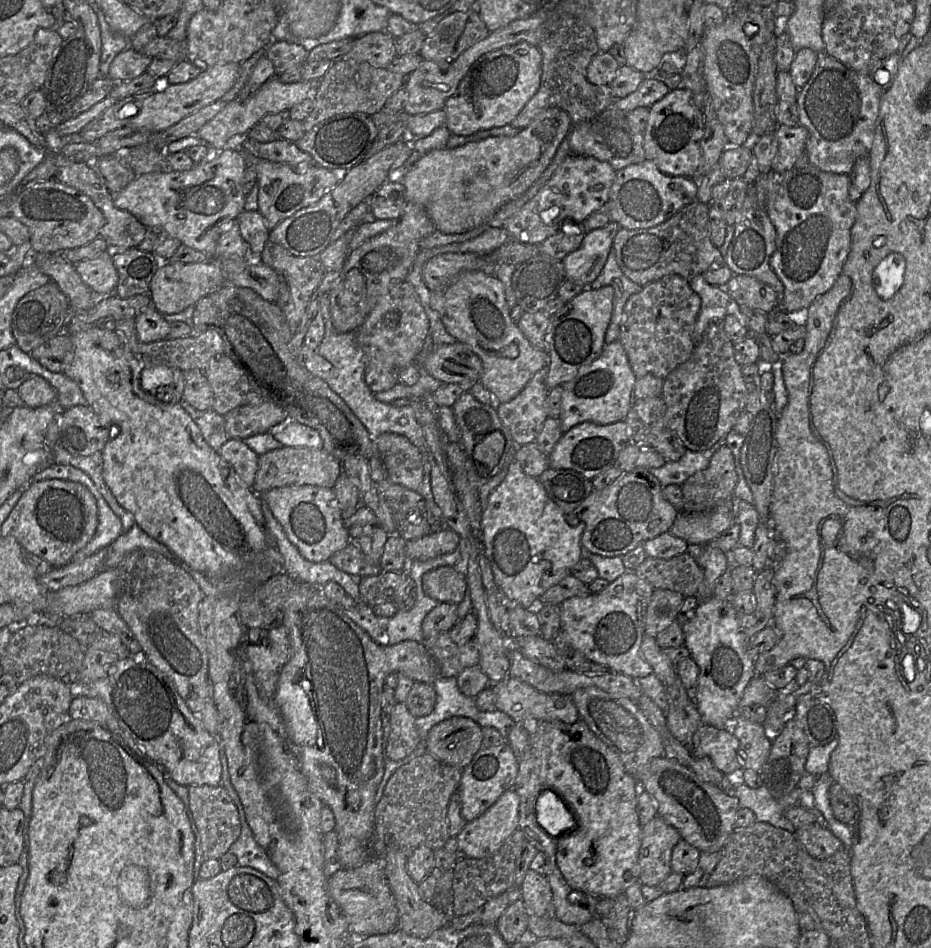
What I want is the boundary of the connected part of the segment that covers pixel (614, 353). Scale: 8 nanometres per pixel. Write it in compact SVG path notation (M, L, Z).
M619 341L605 344L597 360L582 368L574 379L561 385L559 421L562 432L566 433L583 422L609 425L624 420L634 402L636 381L623 345Z

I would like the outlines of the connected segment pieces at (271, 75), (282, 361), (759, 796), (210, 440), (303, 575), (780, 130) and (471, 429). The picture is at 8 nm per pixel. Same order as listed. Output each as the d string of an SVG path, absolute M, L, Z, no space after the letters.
M262 55L253 67L248 80L234 99L227 102L224 108L210 121L204 124L197 132L212 152L219 152L227 145L233 144L239 147L240 139L246 136L247 132L261 121L261 119L272 113L289 111L295 105L307 98L313 98L317 89L317 82L299 81L295 83L283 83L273 63Z
M225 284L218 290L201 298L194 306L192 333L216 331L223 339L224 353L246 373L250 391L267 397L282 407L289 420L295 420L316 430L323 441L323 450L342 461L346 457L361 455L370 459L376 454L374 439L366 427L354 415L346 403L332 391L325 380L311 374L302 360L294 354L291 346L292 330L282 310L275 302L263 299L254 290L233 284Z
M736 781L729 790L724 792L738 798L740 808L751 809L758 822L769 823L793 834L797 830L785 817L785 812L790 807L800 806L801 796L804 792L801 788L796 787L787 796L775 799L765 785L759 788L750 788L743 781Z
M184 401L178 403L181 404L193 422L199 427L207 444L219 453L222 445L229 440L225 433L224 417L213 410L197 410Z
M261 495L258 496L261 499L261 509L265 519L267 533L283 557L285 572L288 573L296 581L306 582L314 584L316 586L322 586L329 581L333 581L339 584L344 589L347 595L352 597L356 602L360 602L358 580L350 574L339 570L329 561L315 563L303 558L297 547L293 545L288 539L282 525L274 517L267 502L261 497Z
M778 125L776 129L778 153L772 165L772 170L780 174L794 168L798 159L806 153L805 146L808 130L801 126Z
M464 391L452 405L456 424L460 430L460 444L473 463L475 446L493 432L505 438L507 430L501 424L494 406L476 400L469 391Z

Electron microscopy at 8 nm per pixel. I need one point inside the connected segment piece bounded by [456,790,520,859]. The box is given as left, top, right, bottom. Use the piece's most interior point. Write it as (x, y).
(485, 835)

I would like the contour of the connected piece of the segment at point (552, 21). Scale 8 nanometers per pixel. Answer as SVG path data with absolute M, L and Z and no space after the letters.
M549 11L544 23L544 39L538 49L542 54L540 87L510 125L521 130L542 111L553 107L566 111L574 125L588 121L613 106L615 98L610 86L594 85L586 78L591 59L600 52L595 32L586 22L562 11Z

